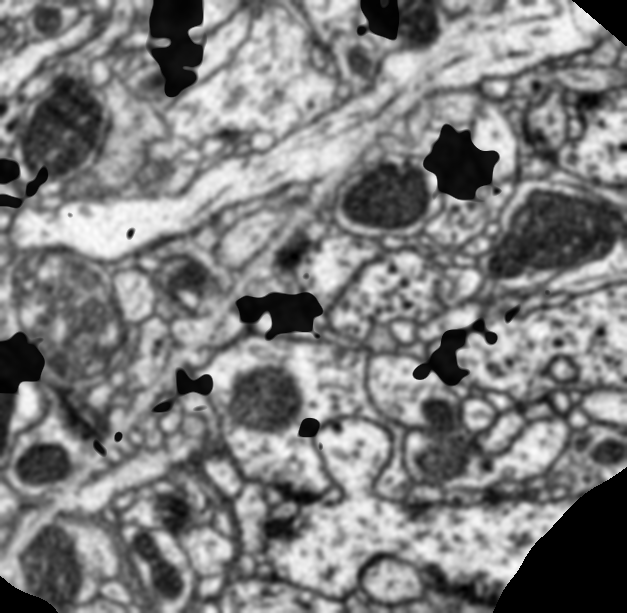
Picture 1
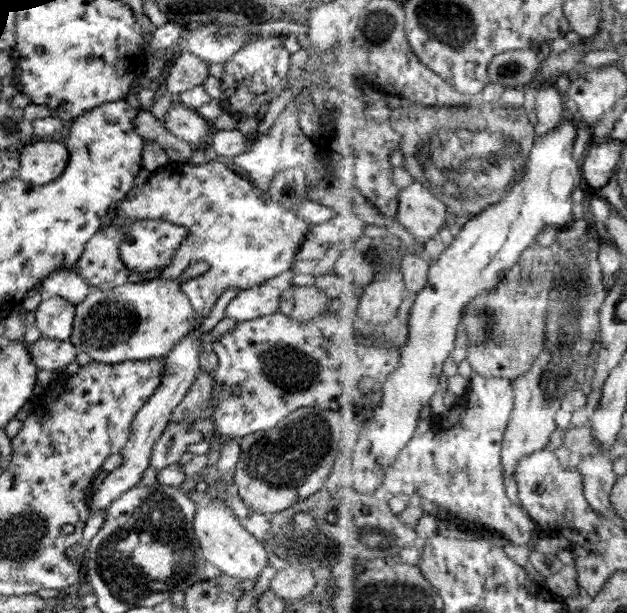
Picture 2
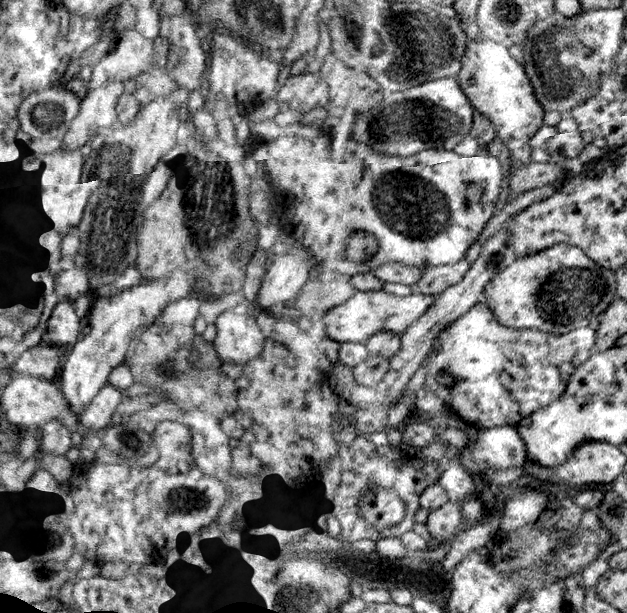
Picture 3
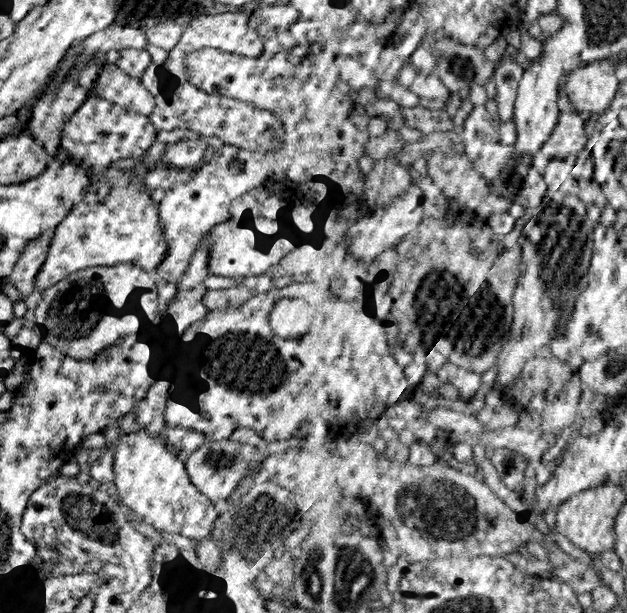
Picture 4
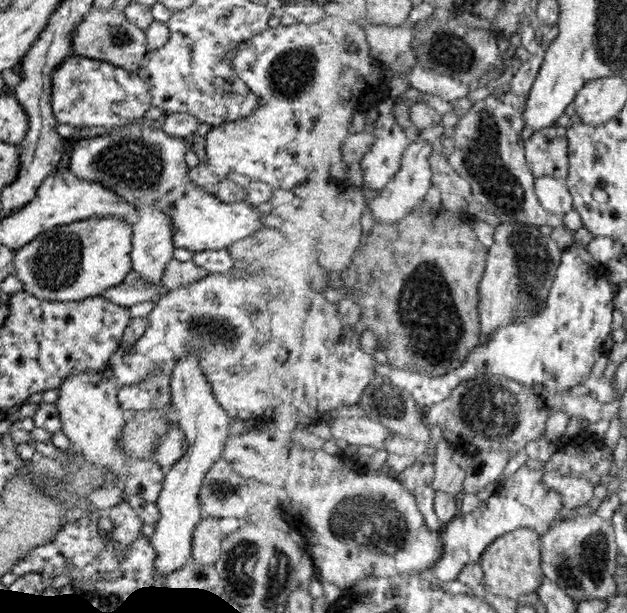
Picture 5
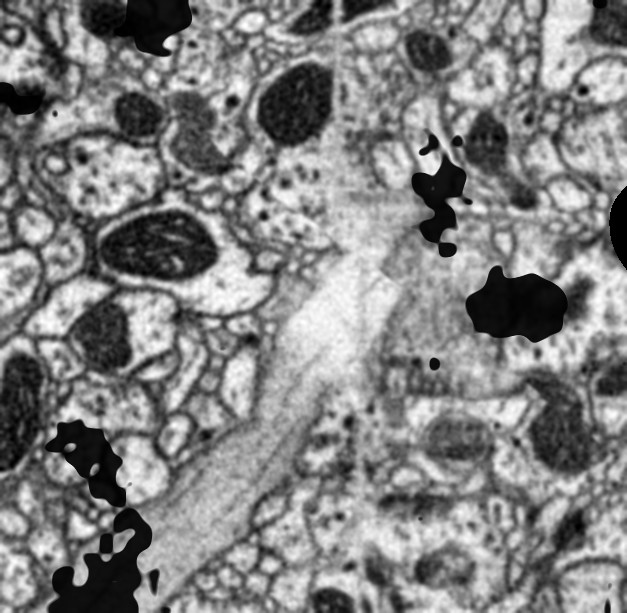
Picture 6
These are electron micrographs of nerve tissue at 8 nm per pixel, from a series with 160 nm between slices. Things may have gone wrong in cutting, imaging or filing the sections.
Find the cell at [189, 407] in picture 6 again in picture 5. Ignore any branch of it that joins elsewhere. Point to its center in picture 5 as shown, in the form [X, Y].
[155, 392]

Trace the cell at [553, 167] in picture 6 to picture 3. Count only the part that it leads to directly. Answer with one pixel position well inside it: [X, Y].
[41, 360]

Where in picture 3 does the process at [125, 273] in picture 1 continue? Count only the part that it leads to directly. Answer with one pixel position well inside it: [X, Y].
[238, 340]

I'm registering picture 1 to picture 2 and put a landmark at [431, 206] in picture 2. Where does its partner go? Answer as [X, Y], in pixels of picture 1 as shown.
[117, 302]

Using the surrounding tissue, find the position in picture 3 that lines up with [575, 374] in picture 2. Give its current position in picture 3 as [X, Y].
[108, 129]

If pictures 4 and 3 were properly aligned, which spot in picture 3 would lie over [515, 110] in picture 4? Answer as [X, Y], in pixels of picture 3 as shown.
[99, 402]

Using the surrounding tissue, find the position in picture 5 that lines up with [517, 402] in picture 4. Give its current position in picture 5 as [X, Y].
[469, 429]

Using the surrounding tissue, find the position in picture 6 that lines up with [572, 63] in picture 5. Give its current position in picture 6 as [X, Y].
[570, 59]

